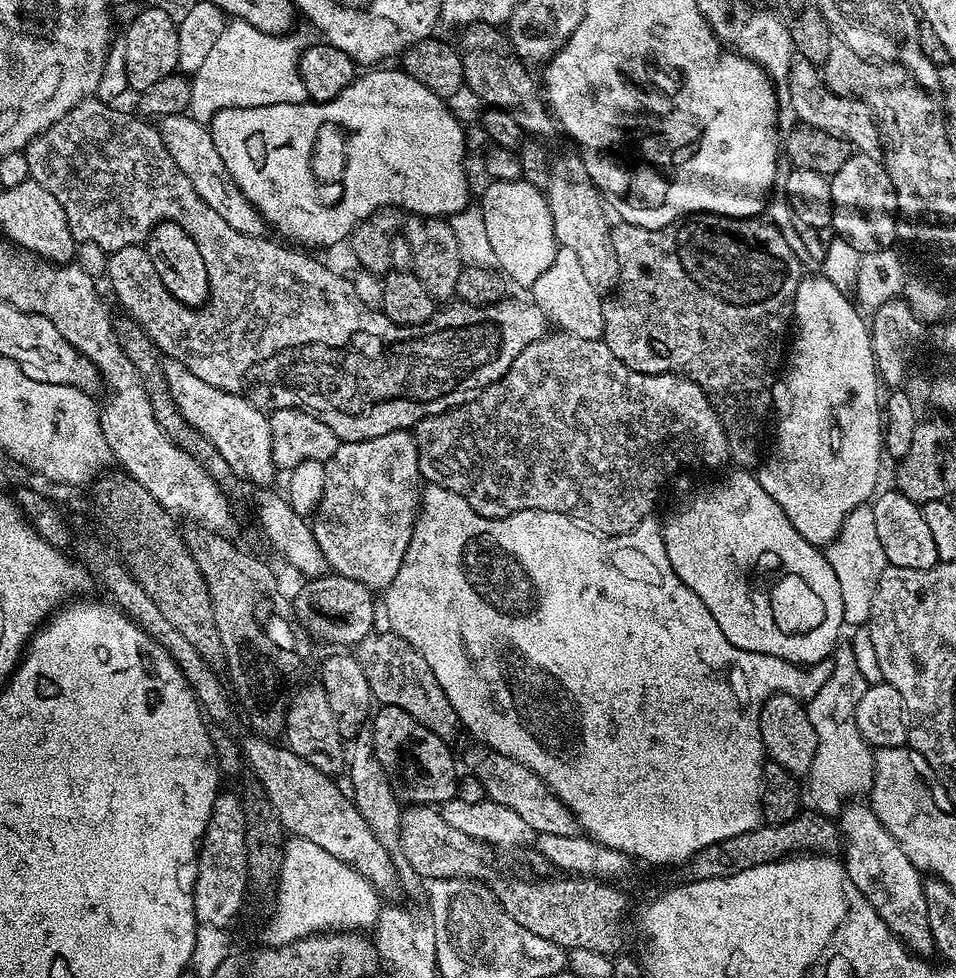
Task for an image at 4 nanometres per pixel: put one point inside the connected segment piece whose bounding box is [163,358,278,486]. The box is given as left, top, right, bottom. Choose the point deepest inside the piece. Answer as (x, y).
(241, 431)

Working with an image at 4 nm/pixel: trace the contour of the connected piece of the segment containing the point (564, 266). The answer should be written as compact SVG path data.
M557 247L554 262L538 276L530 287L530 293L531 303L538 305L559 331L591 340L603 337L605 301L600 301L601 293L586 278L582 265L578 263L578 254L574 254L572 248Z

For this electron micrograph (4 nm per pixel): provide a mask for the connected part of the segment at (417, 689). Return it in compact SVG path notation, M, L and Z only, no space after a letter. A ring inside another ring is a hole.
M391 630L373 632L355 647L354 654L366 674L373 699L382 706L398 706L405 710L420 725L426 726L446 742L457 734L461 725L457 712L450 705L450 700L438 678L426 663L426 658L400 635Z

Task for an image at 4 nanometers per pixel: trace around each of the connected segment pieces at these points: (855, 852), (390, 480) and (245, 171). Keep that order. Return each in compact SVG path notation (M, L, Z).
M854 803L844 804L838 816L844 869L850 874L854 886L858 886L860 893L868 899L870 906L878 910L882 922L890 926L892 933L903 940L913 953L931 957L936 943L930 930L922 874L912 865L910 858L902 854L902 846L894 842L890 830L878 822L872 807L867 803Z
M401 430L369 440L343 441L325 463L324 469L326 490L322 490L322 502L317 506L310 523L329 569L336 576L354 578L354 582L362 582L373 590L387 589L406 558L420 510L422 477L415 435L411 431Z
M376 66L365 74L357 75L355 80L350 82L350 86L346 86L346 90L342 90L342 94L338 94L333 100L328 100L325 104L315 102L305 102L302 104L275 104L274 106L254 106L253 108L223 108L212 115L210 121L210 131L212 133L212 141L214 146L218 146L218 158L222 158L222 162L226 162L226 170L230 170L230 178L234 178L234 182L238 186L238 190L242 190L242 194L246 194L246 198L260 212L260 217L264 219L265 225L269 229L272 228L276 232L281 232L285 236L285 241L291 242L296 246L303 246L308 250L316 250L312 248L328 248L331 244L340 244L351 237L354 226L359 220L365 220L370 214L374 214L379 208L387 208L389 206L399 206L405 213L414 216L438 216L441 218L450 218L455 212L460 212L462 209L469 207L468 200L468 176L464 173L464 132L462 124L456 120L454 114L448 108L447 103L438 94L434 94L430 90L426 90L426 86L422 86L422 82L418 82L414 78L410 78L410 74L406 74L399 67L386 68L388 66Z

